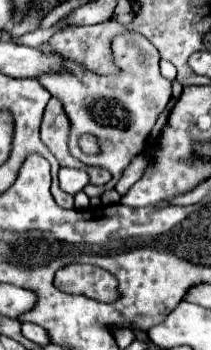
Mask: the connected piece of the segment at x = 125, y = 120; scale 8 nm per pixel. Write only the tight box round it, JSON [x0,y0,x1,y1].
[38,33,172,197]

